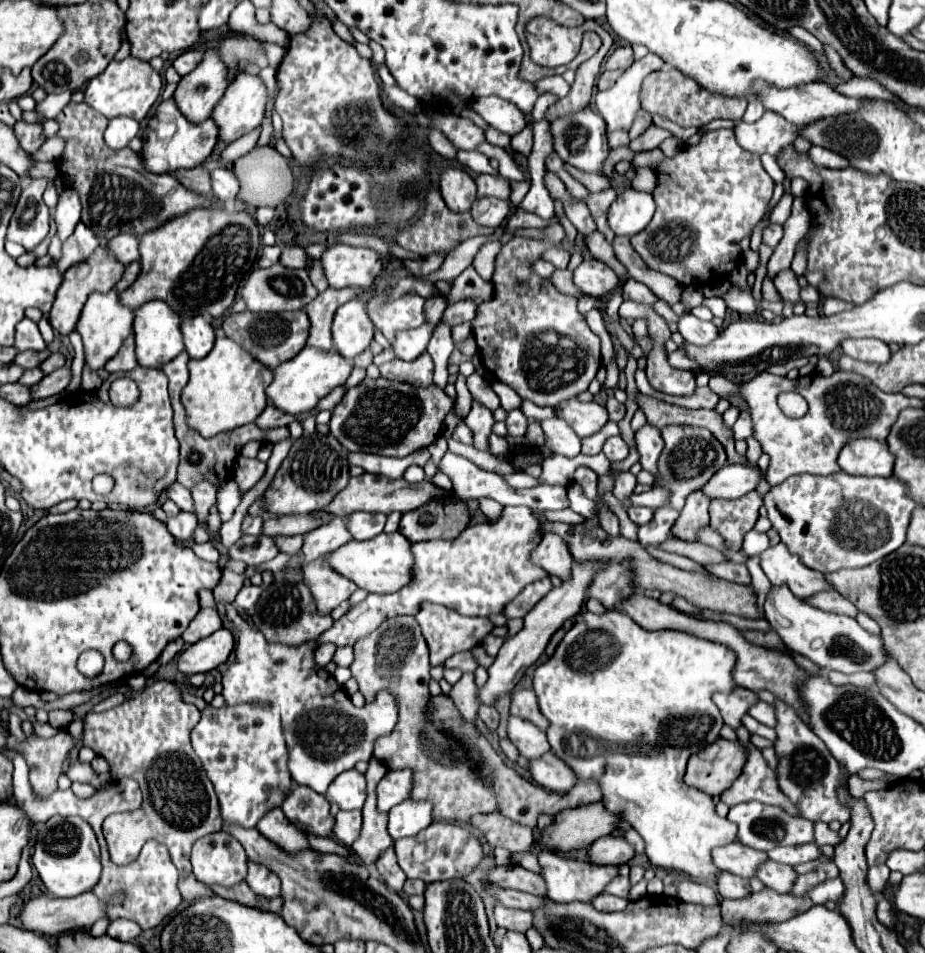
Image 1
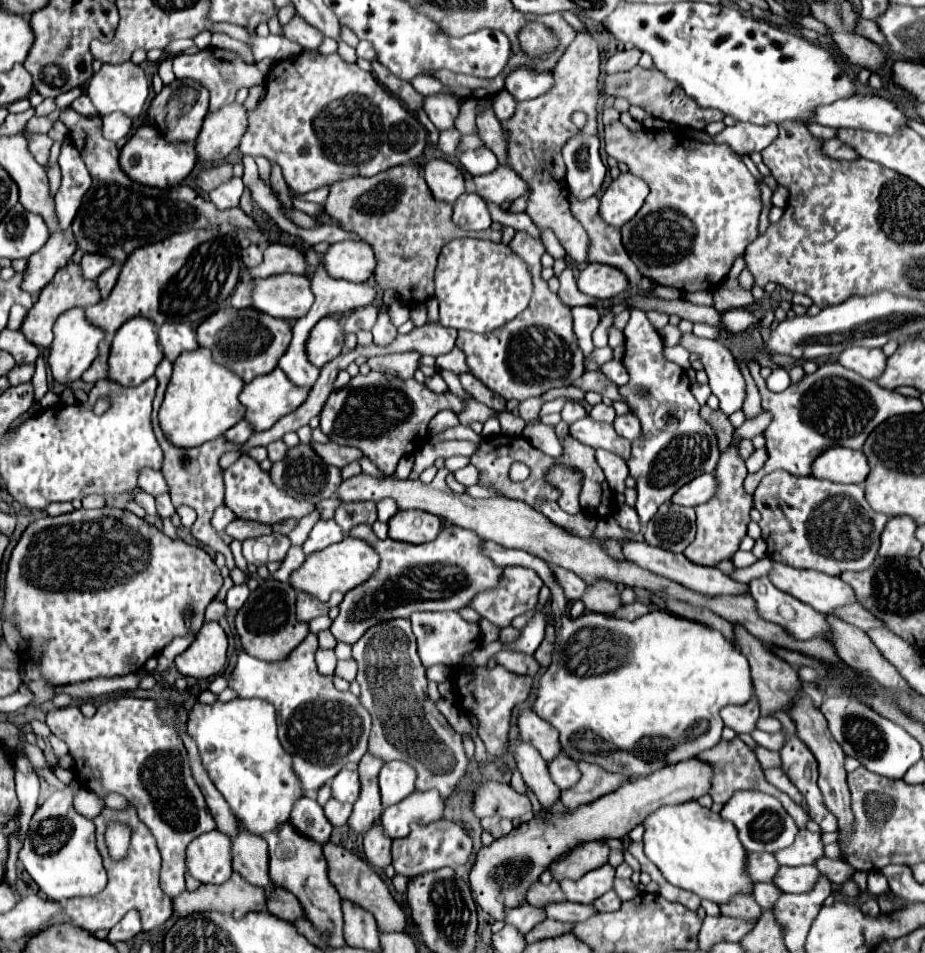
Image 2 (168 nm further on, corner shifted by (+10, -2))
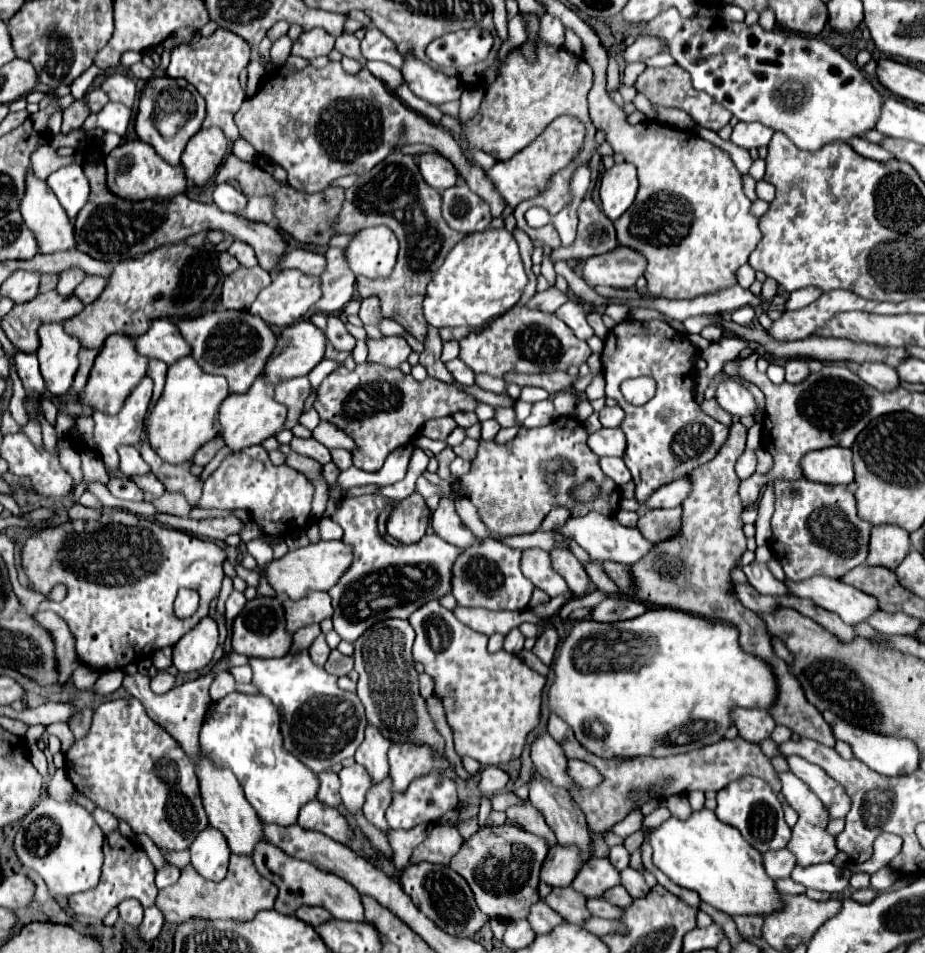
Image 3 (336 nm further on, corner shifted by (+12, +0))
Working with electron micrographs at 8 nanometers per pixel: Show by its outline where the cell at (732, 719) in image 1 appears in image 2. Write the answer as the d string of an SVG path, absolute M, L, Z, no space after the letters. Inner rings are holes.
M752 699L746 705L728 705L720 711L722 721L726 727L734 729L738 735L740 733L752 733L756 729L756 721L760 717L758 701Z

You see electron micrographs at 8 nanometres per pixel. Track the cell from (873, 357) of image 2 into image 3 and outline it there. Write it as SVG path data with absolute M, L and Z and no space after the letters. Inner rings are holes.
M864 361L858 365L856 375L866 381L868 385L872 385L874 389L896 389L898 387L898 375L894 367L876 363L876 361Z

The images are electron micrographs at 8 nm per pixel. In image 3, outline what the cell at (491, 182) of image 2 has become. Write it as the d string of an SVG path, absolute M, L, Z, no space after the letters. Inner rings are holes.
M558 117L554 119L546 131L534 141L528 149L514 155L510 161L498 161L490 171L486 171L488 181L496 187L496 191L504 197L504 201L514 209L520 201L526 201L540 193L546 187L546 181L552 173L566 167L568 161L578 153L584 141L584 125L576 117Z

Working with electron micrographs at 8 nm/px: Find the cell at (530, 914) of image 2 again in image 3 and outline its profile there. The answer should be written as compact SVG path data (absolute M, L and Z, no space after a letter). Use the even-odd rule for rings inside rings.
M538 901L530 907L530 913L528 913L526 919L528 919L534 933L548 933L550 929L554 929L556 925L562 923L562 917L558 917L558 913L554 913L542 901Z

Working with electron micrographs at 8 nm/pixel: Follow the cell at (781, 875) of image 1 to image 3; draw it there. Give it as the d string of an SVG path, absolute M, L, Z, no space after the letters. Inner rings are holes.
M818 863L818 865L810 865L810 867L796 865L794 871L790 873L790 879L804 885L806 889L840 893L842 889L848 887L850 875L852 873L846 867L840 869L834 863Z

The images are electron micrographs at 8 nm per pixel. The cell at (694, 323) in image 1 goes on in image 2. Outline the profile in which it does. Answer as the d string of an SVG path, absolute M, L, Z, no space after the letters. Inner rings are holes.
M694 333L682 335L680 345L684 345L690 353L700 355L704 371L708 375L708 385L712 393L718 397L720 409L726 415L732 415L734 411L742 409L746 389L744 377L736 365L734 355L722 343L696 337Z

